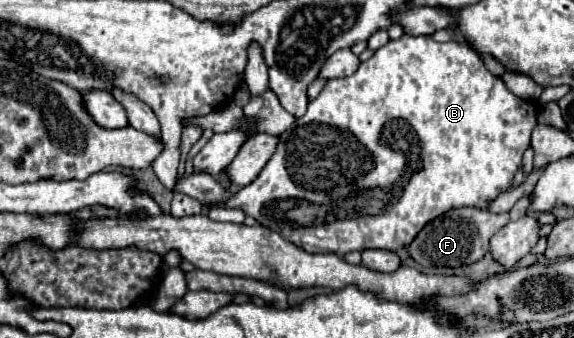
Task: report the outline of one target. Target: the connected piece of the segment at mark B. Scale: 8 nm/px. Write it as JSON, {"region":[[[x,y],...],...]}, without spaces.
{"region":[[[404,34],[398,40],[390,40],[386,46],[374,52],[374,56],[360,64],[360,68],[348,76],[348,78],[336,78],[330,80],[320,96],[308,104],[308,110],[304,116],[296,118],[294,124],[280,134],[278,148],[274,156],[268,160],[268,164],[262,168],[262,172],[256,176],[254,182],[248,186],[236,188],[236,192],[224,200],[210,204],[214,208],[238,208],[248,216],[254,216],[262,226],[278,232],[282,238],[294,242],[306,252],[334,252],[338,256],[344,256],[352,250],[366,250],[366,248],[382,248],[382,250],[398,250],[410,244],[414,236],[436,216],[442,212],[448,212],[450,208],[462,208],[462,206],[474,206],[474,208],[486,208],[490,200],[494,200],[498,194],[506,192],[512,184],[512,178],[522,162],[524,150],[530,146],[530,134],[536,126],[536,106],[534,102],[522,100],[514,96],[500,78],[494,78],[480,56],[466,44],[458,42],[434,42],[430,36],[412,36]]]}

